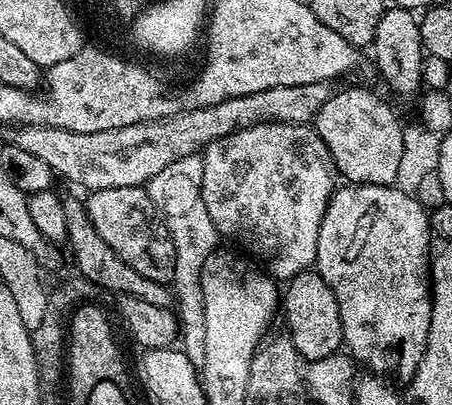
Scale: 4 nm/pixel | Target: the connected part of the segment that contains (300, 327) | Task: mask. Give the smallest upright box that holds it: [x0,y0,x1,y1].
[281,269,343,361]

